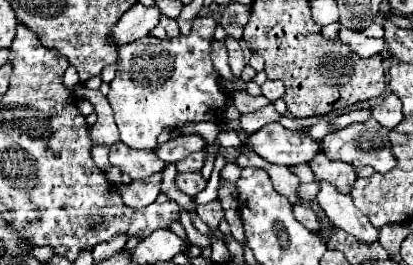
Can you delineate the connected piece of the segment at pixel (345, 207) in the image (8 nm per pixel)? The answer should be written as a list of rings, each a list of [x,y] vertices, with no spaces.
[[[320,181],[318,185],[320,191],[316,201],[334,225],[362,241],[378,241],[378,229],[372,227],[368,217],[356,209],[350,195],[342,195],[328,181]]]

